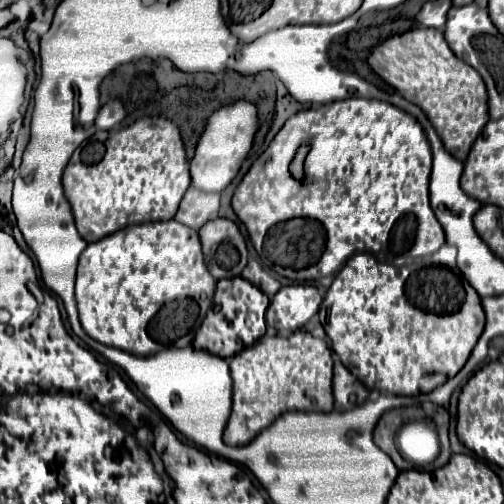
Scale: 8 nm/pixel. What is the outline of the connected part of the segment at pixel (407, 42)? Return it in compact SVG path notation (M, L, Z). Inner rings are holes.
M423 26L411 28L383 40L371 51L368 63L385 82L397 88L405 100L417 104L427 114L445 150L463 162L475 138L489 122L487 90L481 76L449 50L443 32Z

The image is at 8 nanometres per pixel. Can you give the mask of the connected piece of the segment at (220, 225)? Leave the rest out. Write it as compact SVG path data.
M213 218L199 230L203 256L215 280L235 278L247 264L247 246L235 222Z

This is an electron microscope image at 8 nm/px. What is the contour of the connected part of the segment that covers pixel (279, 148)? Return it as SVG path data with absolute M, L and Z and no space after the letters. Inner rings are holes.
M349 98L291 116L241 178L233 194L233 210L245 224L261 264L289 280L307 282L335 274L355 252L383 252L389 264L403 266L445 244L443 228L429 206L429 174L431 148L413 116L387 102ZM305 142L311 144L311 152L307 156L309 184L303 186L291 178L289 162Z

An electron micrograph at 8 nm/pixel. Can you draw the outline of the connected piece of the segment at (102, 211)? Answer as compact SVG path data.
M141 118L121 130L111 130L105 140L85 140L73 152L63 172L63 190L71 204L77 230L89 244L131 224L173 218L189 184L189 166L179 128L167 118Z

